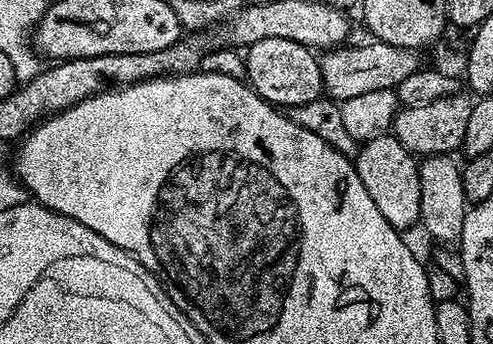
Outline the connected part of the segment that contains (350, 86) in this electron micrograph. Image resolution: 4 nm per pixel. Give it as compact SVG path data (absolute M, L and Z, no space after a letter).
M368 40L365 46L352 45L329 49L318 58L324 81L324 94L340 104L351 97L365 95L366 92L379 92L383 89L395 91L396 86L402 84L402 80L414 76L414 72L422 68L421 55L410 48L398 48L375 40Z

